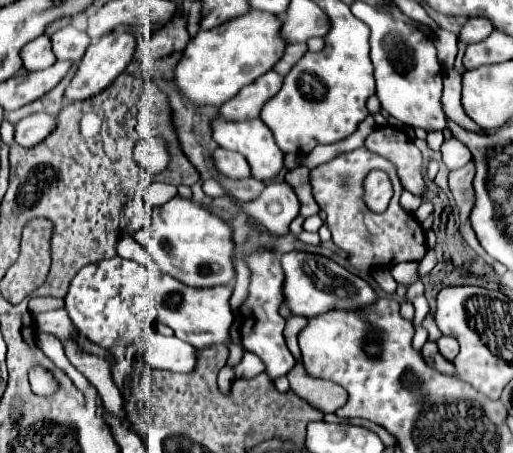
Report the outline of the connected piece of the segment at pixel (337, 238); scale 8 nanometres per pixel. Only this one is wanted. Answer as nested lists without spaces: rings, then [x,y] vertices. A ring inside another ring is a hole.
[[[359,147],[351,153],[339,155],[333,161],[319,165],[311,169],[309,175],[313,197],[319,203],[319,207],[327,213],[327,227],[333,235],[333,243],[349,253],[349,261],[359,271],[373,271],[375,267],[391,267],[395,263],[415,261],[420,262],[428,251],[425,245],[425,235],[421,225],[417,225],[415,217],[405,213],[405,209],[399,205],[399,197],[403,193],[403,185],[399,183],[397,169],[391,161],[385,157],[371,153],[365,147]],[[371,169],[387,171],[395,195],[383,213],[373,213],[367,209],[363,201],[363,181]]]

